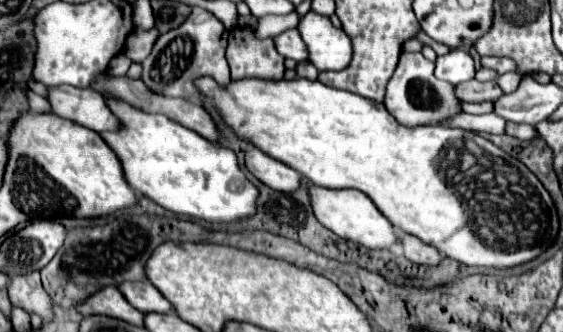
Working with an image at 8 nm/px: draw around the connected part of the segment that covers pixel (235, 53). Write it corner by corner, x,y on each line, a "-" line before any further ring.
236,26
230,30
226,60
230,64
232,80
240,78
284,78
284,58
278,54
272,38
256,38
254,30

